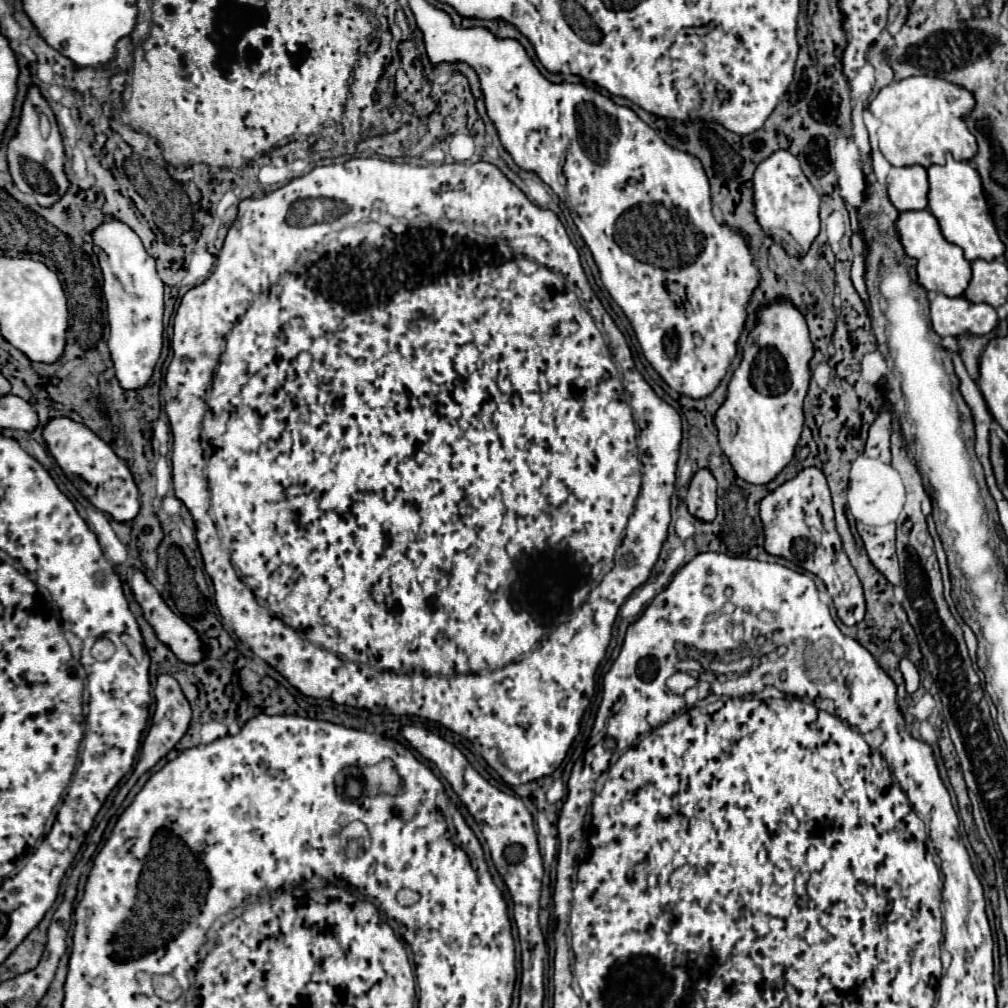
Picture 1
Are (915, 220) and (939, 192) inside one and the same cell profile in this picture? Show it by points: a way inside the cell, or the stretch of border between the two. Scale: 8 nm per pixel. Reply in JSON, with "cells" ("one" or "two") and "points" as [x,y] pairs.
{"cells":"two","points":[[927,209],[938,220],[942,235],[944,235],[946,241],[960,247],[963,251],[964,259],[971,262]]}

